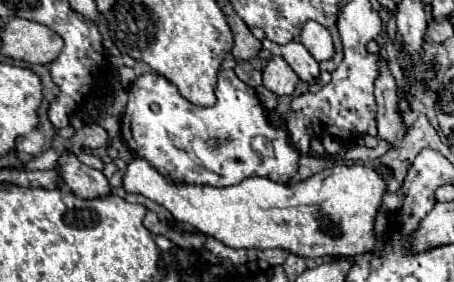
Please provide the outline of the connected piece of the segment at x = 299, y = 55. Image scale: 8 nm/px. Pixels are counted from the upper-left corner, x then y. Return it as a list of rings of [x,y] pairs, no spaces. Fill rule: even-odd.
[[[263,39],[263,47],[271,49],[273,55],[281,55],[291,65],[291,69],[297,73],[301,81],[309,85],[315,85],[319,81],[319,63],[309,55],[309,51],[301,43],[291,41],[287,45],[275,45]]]

